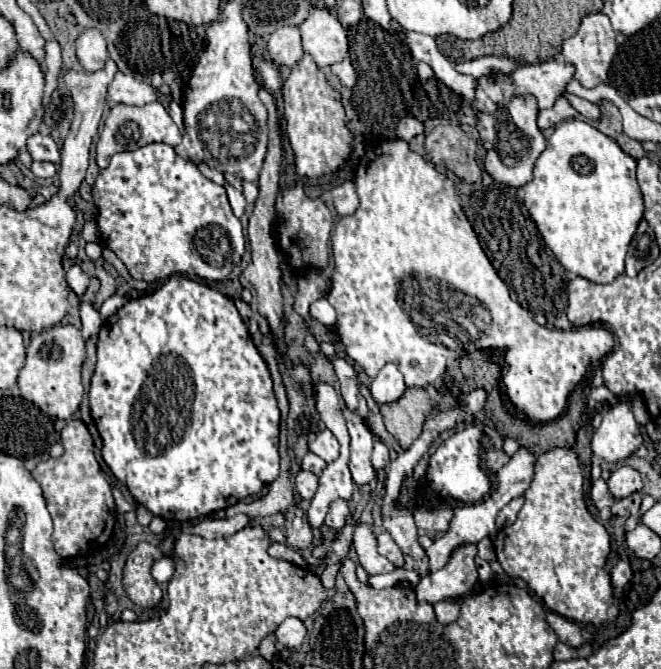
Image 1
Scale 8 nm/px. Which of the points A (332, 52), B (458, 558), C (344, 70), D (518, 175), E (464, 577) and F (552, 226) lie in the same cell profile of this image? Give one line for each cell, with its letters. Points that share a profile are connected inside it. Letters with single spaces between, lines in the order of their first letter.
A
B E
C
D
F

